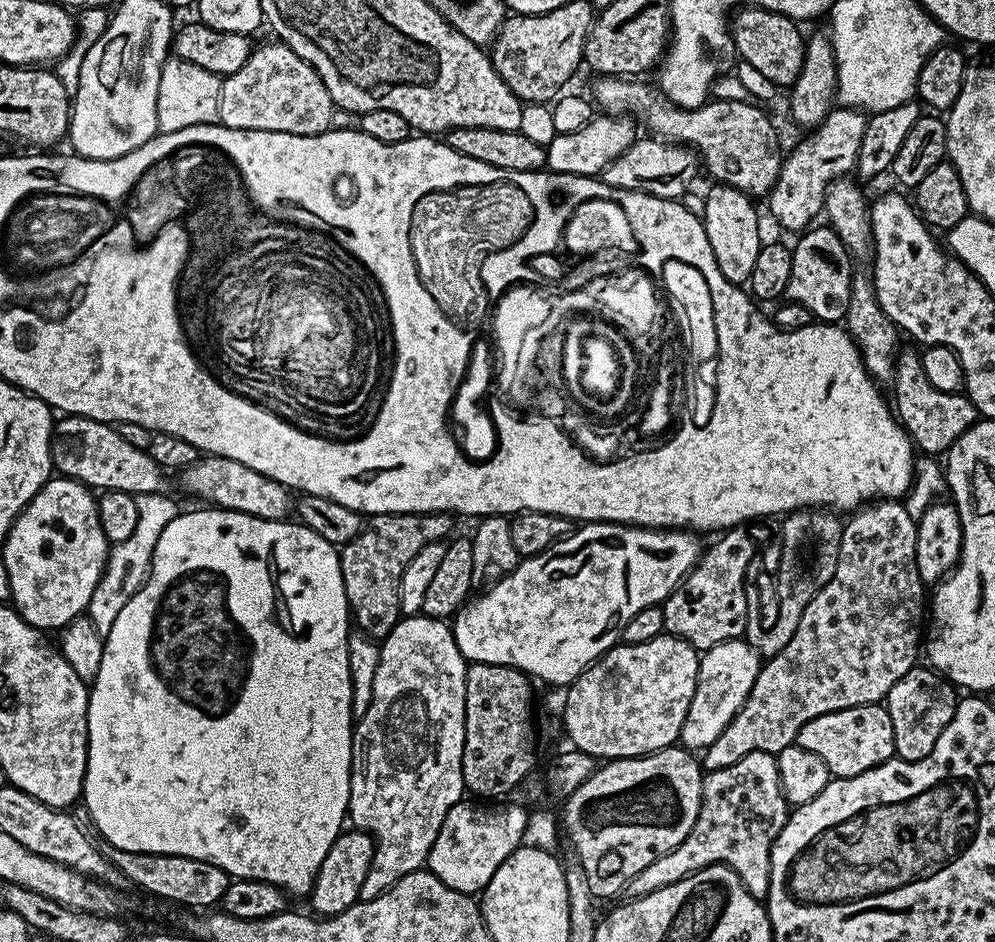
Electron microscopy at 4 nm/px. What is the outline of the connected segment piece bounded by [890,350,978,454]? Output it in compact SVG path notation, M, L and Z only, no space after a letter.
M901 351L899 355L897 355L896 369L892 375L890 387L892 387L893 394L896 395L896 404L894 400L895 415L898 417L900 425L903 426L905 432L907 432L908 437L912 440L913 445L915 445L921 453L947 453L948 448L954 446L954 442L958 442L958 438L962 438L962 434L966 434L966 430L970 430L978 419L976 407L972 405L972 401L968 399L967 395L957 394L955 392L943 392L930 383L930 378L926 378L926 370L922 370L919 351Z

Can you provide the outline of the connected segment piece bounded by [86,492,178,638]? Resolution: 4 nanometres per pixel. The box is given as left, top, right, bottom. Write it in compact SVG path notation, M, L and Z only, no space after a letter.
M151 492L136 497L138 502L138 523L136 529L130 533L126 542L118 542L111 545L108 554L108 563L104 566L104 573L94 586L94 594L88 603L87 619L92 621L94 630L105 638L110 634L110 626L118 619L118 613L122 606L134 598L134 594L144 585L144 579L148 577L148 571L154 558L154 546L158 546L158 538L162 538L162 530L174 522L178 514L178 507L174 501L164 492Z

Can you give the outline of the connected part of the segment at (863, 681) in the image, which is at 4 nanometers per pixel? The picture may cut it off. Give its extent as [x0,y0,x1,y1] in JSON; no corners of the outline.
[703,498,926,773]

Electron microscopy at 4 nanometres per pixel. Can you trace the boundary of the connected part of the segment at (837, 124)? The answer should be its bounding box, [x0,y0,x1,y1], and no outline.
[766,106,866,234]

